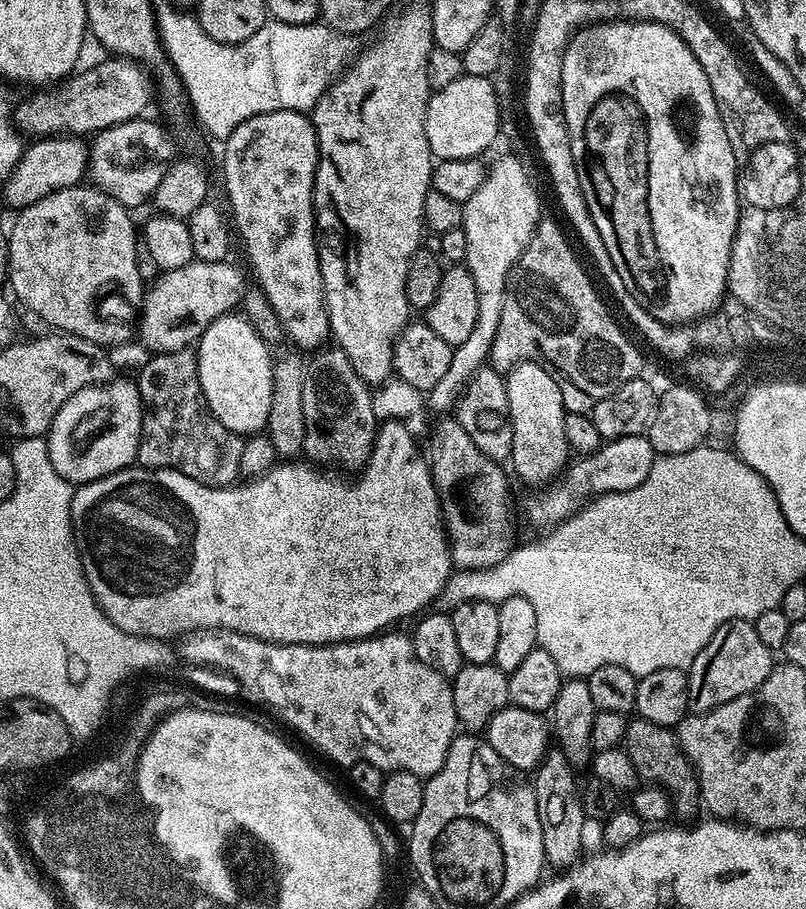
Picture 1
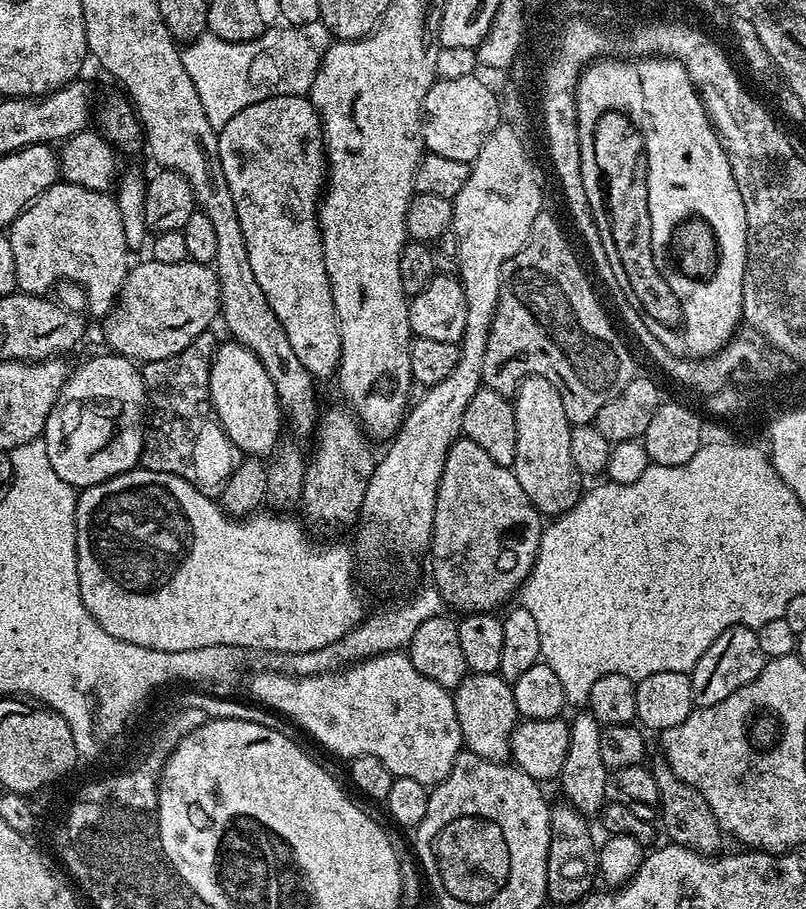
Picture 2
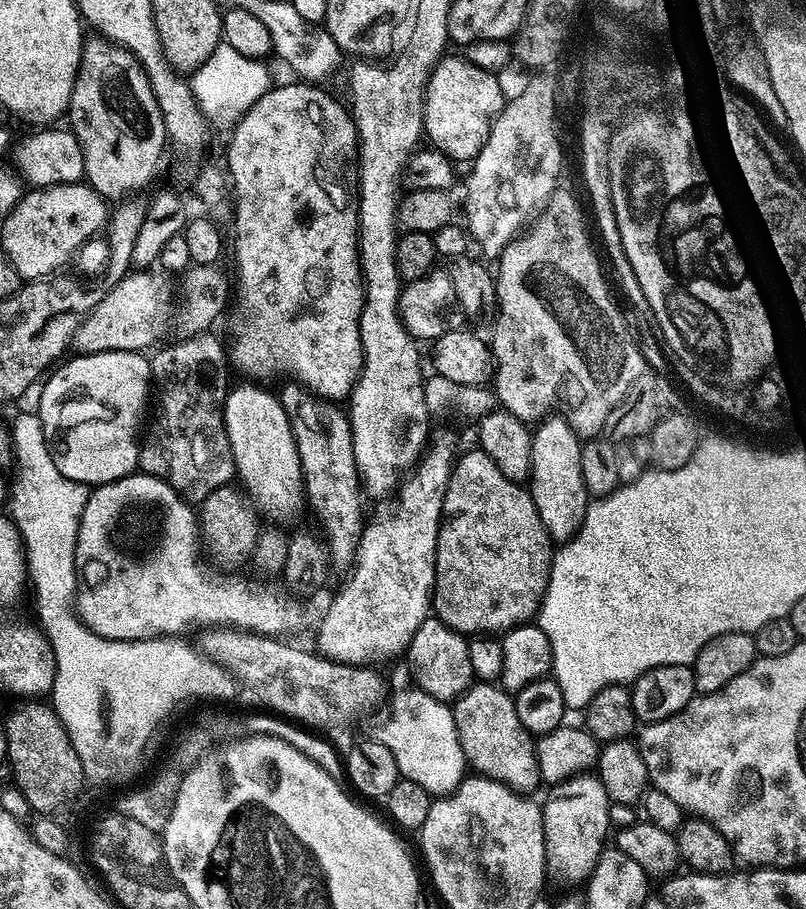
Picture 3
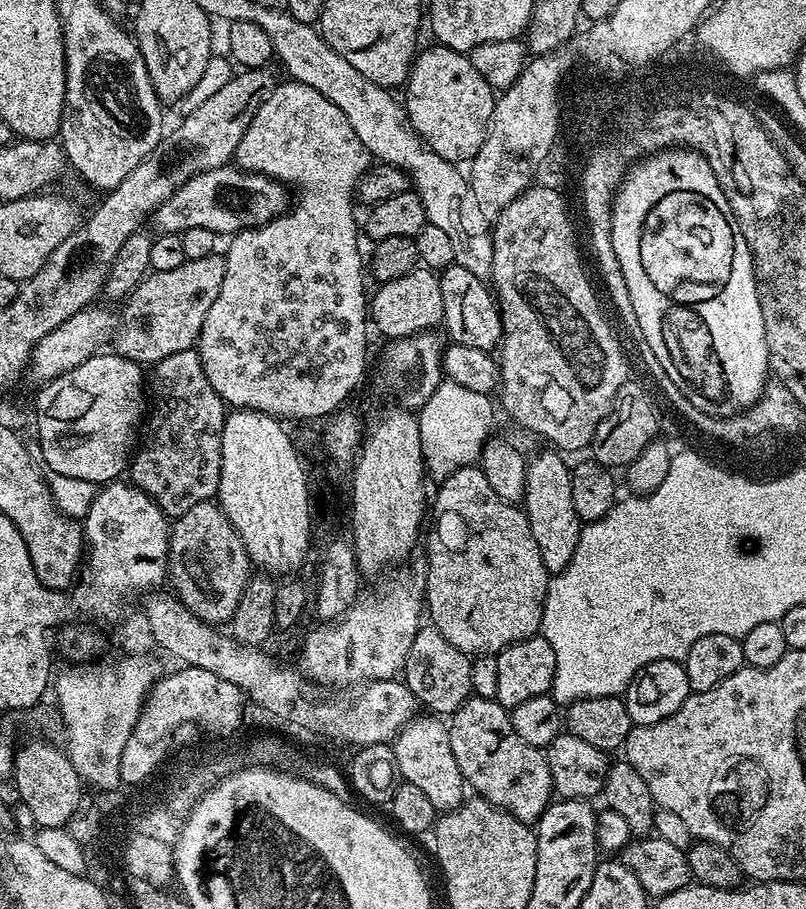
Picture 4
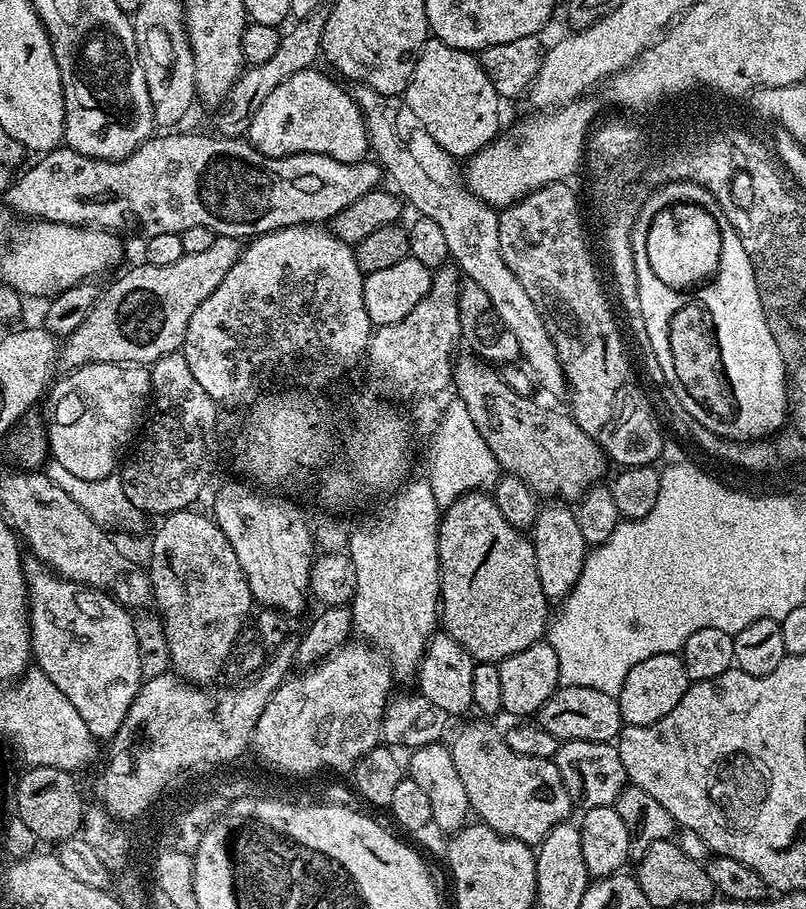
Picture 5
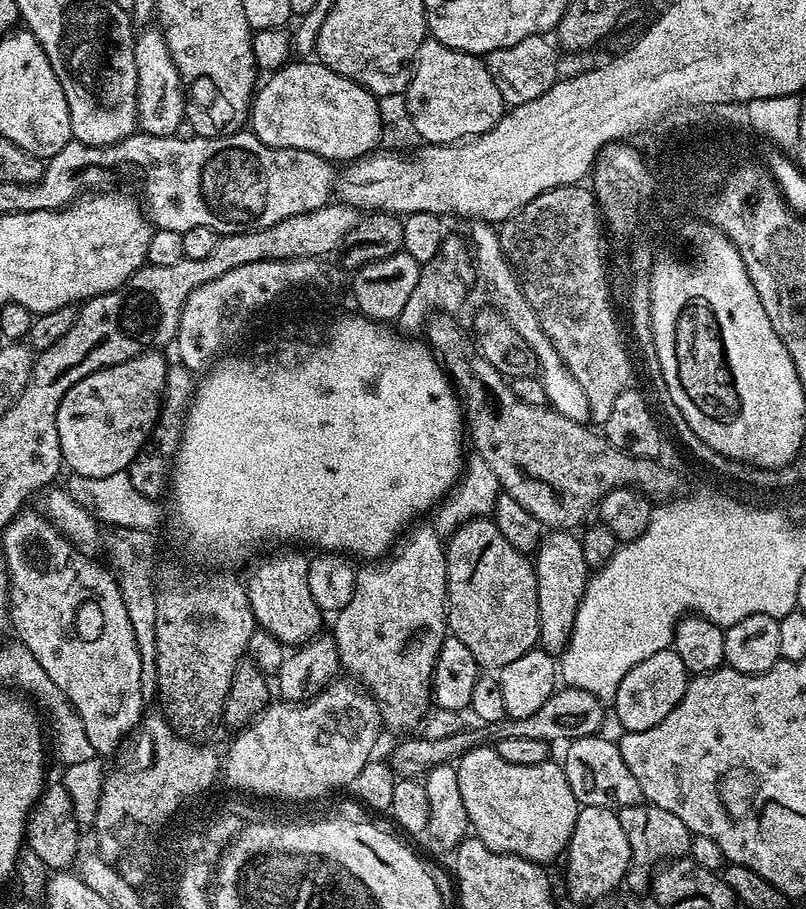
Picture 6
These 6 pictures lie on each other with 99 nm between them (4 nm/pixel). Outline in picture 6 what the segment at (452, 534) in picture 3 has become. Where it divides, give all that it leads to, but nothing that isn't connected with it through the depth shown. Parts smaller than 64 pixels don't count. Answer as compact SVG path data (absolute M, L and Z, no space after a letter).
M495 519L468 520L447 537L446 574L448 632L469 648L481 669L505 668L537 647L540 627L536 570L525 553L506 542Z

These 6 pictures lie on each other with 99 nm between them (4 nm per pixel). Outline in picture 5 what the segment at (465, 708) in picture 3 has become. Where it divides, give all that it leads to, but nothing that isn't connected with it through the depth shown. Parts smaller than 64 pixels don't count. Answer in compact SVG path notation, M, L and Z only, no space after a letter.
M476 718L473 724L466 725L450 747L475 819L498 834L536 846L554 826L571 817L568 815L574 811L574 805L566 786L562 786L562 774L558 774L555 759L514 754L514 750L506 746L501 729L496 729L487 719Z

